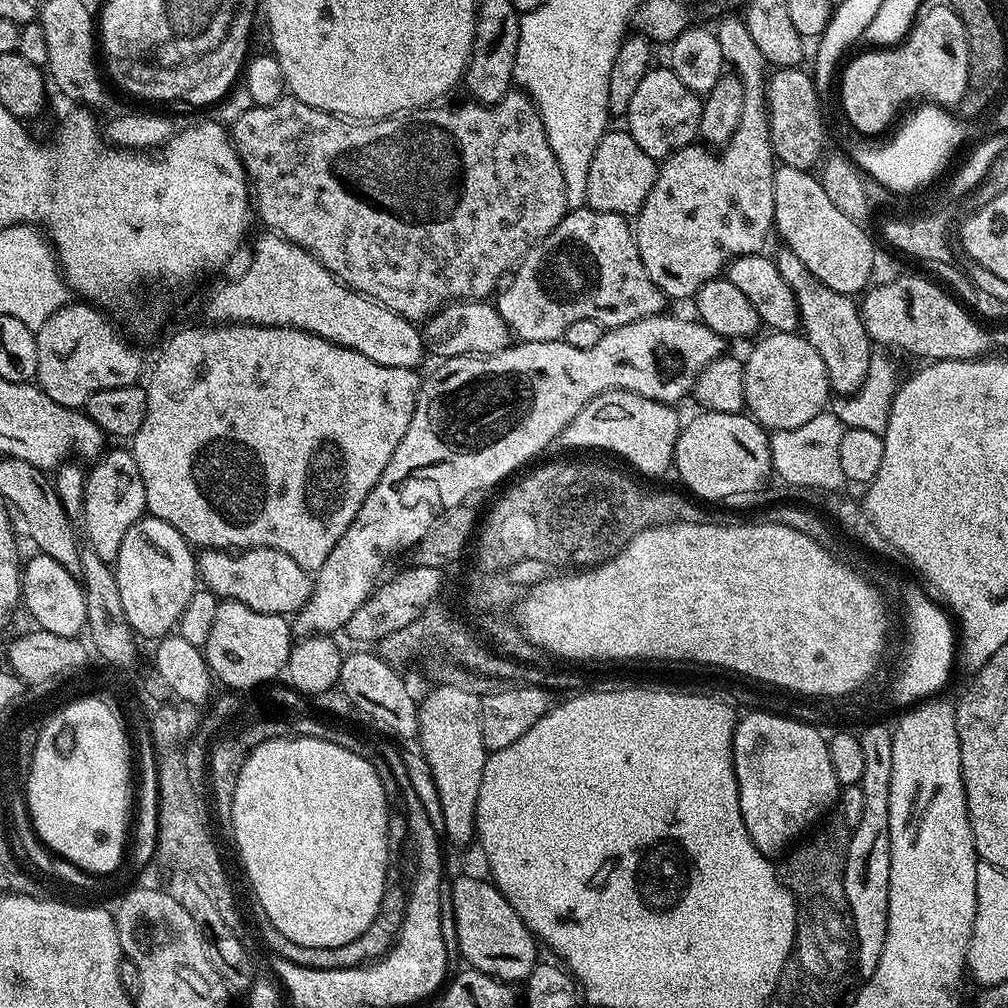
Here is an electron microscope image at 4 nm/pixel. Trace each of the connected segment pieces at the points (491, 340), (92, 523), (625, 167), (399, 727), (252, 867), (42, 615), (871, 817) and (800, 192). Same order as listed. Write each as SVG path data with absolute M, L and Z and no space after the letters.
M482 300L449 302L440 311L428 317L422 328L427 351L439 358L450 356L493 356L506 350L514 337L495 303Z
M127 447L116 448L113 452L105 451L87 469L84 477L82 536L87 547L92 548L94 554L98 554L98 558L115 561L122 546L122 538L126 538L126 530L130 530L130 526L134 526L134 522L145 514L146 490L142 486L142 474L138 474L138 462L134 462Z
M605 132L598 142L598 150L594 150L594 162L590 162L590 178L586 178L587 207L625 218L639 213L656 181L657 167L657 161L652 160L650 154L638 146L638 142L634 142L629 132Z
M352 652L344 656L340 671L339 691L346 694L349 705L356 708L368 720L380 728L401 736L404 740L415 741L419 730L417 697L412 697L408 684L395 672L393 665L383 655L372 652Z
M314 736L261 742L237 776L233 794L233 834L239 861L252 892L278 930L302 946L346 946L374 922L388 873L387 822L390 801L371 759L359 751Z
M32 554L29 560L27 557L22 568L22 604L23 607L28 607L28 612L32 615L33 622L36 623L33 625L41 632L79 637L87 629L86 598L84 597L83 583L70 570L58 566L58 562L54 562L54 558L49 556Z
M868 724L864 729L859 729L858 735L860 737L860 741L862 742L862 778L860 779L859 787L862 790L862 814L858 818L858 822L851 829L851 836L849 838L849 852L846 854L846 862L845 862L845 872L844 872L844 882L845 882L845 890L846 890L846 902L848 903L848 913L852 916L852 935L854 937L854 968L858 973L861 972L861 977L867 978L874 974L874 970L878 966L878 962L882 958L882 950L886 946L886 930L888 929L888 911L890 910L890 782L892 781L892 771L894 770L894 738L892 737L893 729L891 727L888 728L884 724Z
M780 164L777 167L774 174L775 231L778 236L780 232L781 238L784 239L782 241L783 247L798 254L798 258L802 258L802 262L806 265L806 270L810 270L810 274L814 274L814 278L818 278L826 286L830 286L830 290L849 294L863 293L869 287L872 279L871 267L874 254L878 249L877 245L872 244L871 238L863 232L864 228L859 223L846 217L841 210L838 210L837 206L830 202L830 197L823 189L821 181L812 175L811 171L803 172L785 164Z

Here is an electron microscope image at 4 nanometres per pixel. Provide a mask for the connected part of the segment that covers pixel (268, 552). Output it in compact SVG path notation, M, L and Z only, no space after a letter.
M205 548L198 556L198 576L203 587L220 600L242 602L250 606L250 610L283 617L300 611L310 598L314 583L309 569L298 566L290 554L282 554L282 550L273 548Z

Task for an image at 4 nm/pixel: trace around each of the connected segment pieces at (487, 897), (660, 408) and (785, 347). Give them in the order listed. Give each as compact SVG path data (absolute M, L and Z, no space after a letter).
M460 876L452 884L452 916L450 912L450 920L456 923L456 944L460 947L460 952L464 955L464 960L469 969L481 972L482 974L490 974L495 980L506 980L509 982L527 981L529 974L536 969L538 957L536 957L536 944L538 945L537 937L532 935L531 930L522 922L522 918L514 910L514 906L510 906L510 902L496 889L496 885L492 883L491 879L484 878L479 880L476 876Z
M603 392L590 401L567 426L560 431L559 443L568 448L601 448L621 456L628 464L633 464L644 476L660 476L673 467L676 458L676 443L680 437L682 420L676 417L677 409L670 404L654 402L633 392Z
M799 331L794 332L772 332L768 334L765 340L757 339L756 345L752 348L752 353L749 354L748 360L743 361L744 366L744 406L750 413L753 420L757 420L761 426L769 433L781 432L782 430L794 430L794 426L803 426L805 422L810 422L810 418L818 418L820 412L825 411L829 407L828 396L832 392L832 387L828 381L826 374L826 362L822 362L822 354L818 354L818 350L814 350L814 346L810 346L810 342Z

